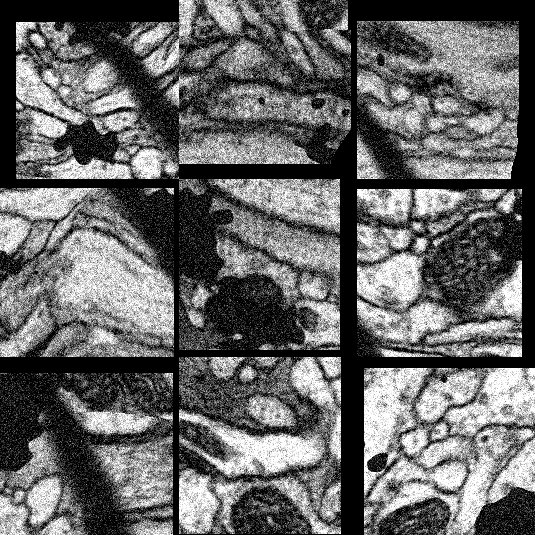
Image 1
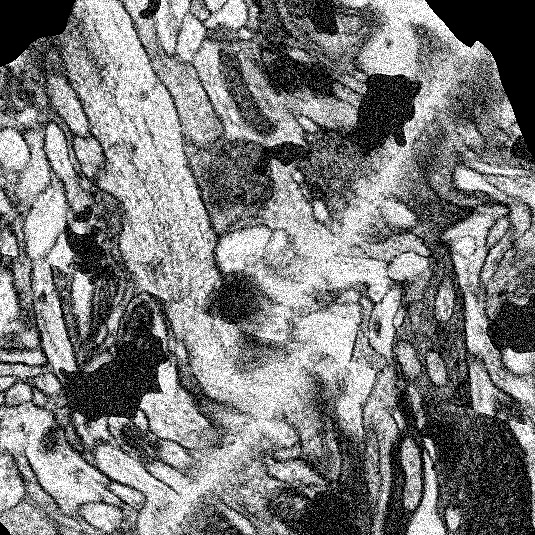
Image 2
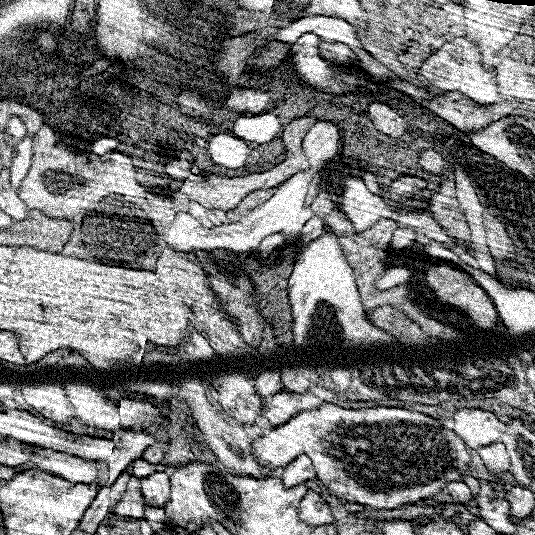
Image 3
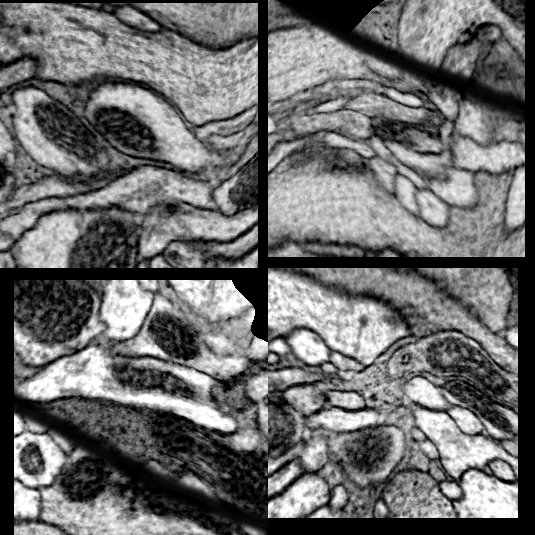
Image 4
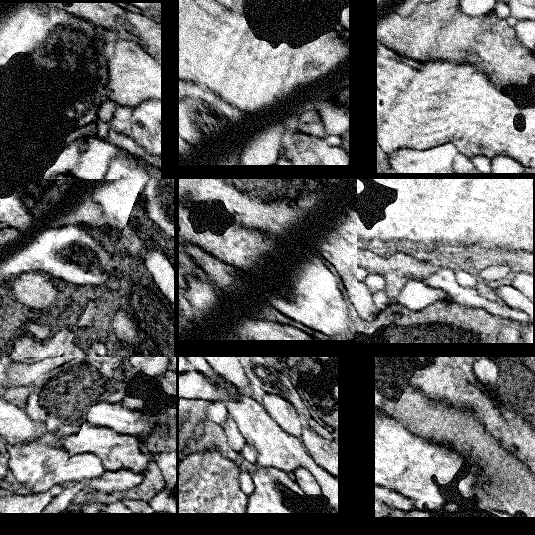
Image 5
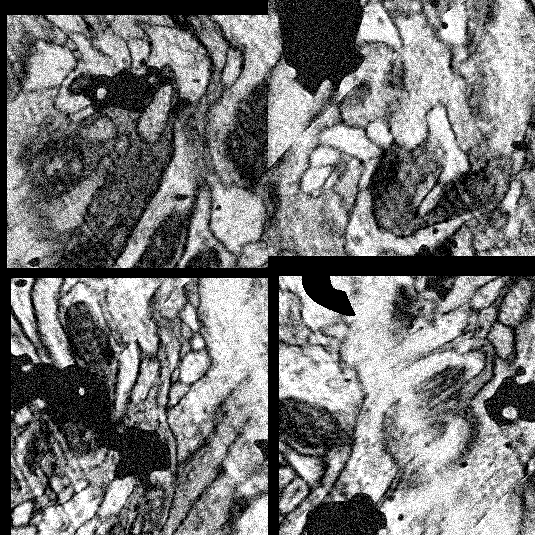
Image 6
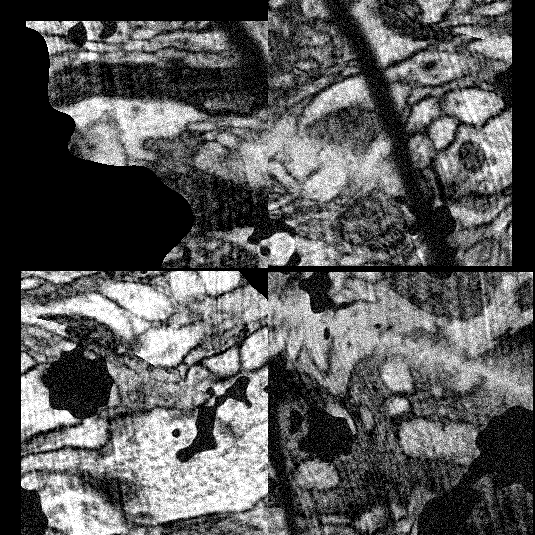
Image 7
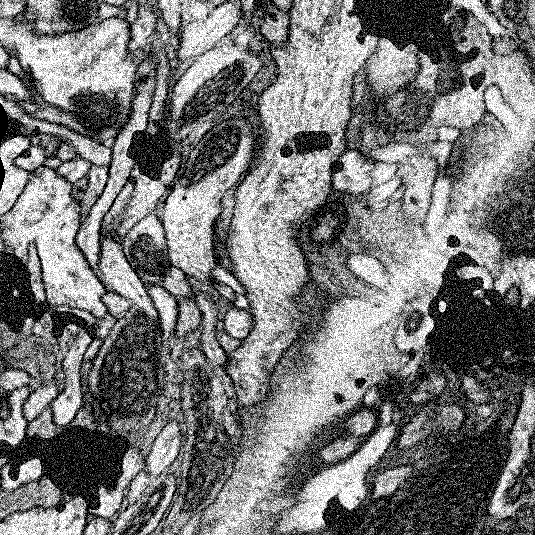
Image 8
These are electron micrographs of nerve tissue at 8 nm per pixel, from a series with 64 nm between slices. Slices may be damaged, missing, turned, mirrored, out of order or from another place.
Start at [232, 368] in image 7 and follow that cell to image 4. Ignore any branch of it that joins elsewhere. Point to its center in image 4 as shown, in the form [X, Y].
[3, 79]

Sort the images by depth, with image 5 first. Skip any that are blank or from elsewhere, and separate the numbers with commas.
5, 1, 4, 6, 8, 2, 3, 7

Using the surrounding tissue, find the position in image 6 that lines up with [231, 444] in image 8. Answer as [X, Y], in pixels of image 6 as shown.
[168, 491]

